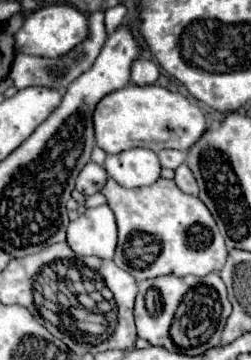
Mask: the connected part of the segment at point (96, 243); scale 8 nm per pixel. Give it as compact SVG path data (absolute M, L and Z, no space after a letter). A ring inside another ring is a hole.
M109 205L87 209L67 227L67 243L77 255L111 259L117 245L117 225Z

